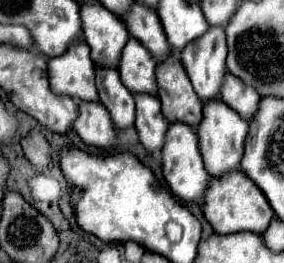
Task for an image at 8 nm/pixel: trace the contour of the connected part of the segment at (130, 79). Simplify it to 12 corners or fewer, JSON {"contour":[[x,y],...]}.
{"contour":[[128,39],[120,79],[134,95],[156,95],[156,61]]}

